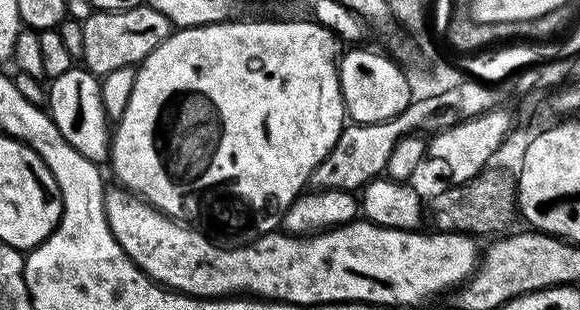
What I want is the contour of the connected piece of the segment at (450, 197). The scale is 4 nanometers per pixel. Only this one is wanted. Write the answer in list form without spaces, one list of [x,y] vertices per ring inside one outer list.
[[[483,170],[478,176],[470,181],[462,184],[451,183],[450,188],[444,193],[437,194],[428,200],[428,216],[434,219],[433,227],[439,232],[460,232],[475,238],[481,236],[493,237],[495,234],[501,233],[506,223],[513,216],[516,216],[516,184],[513,179],[510,180],[502,172],[490,172],[491,170]]]

